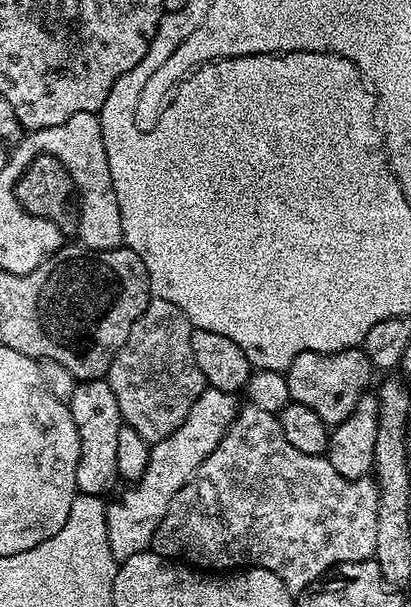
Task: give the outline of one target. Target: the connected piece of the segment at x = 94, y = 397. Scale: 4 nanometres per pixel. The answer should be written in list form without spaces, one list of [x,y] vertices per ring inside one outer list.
[[[107,379],[86,380],[77,383],[74,394],[67,400],[70,414],[74,418],[74,426],[78,426],[80,453],[78,454],[78,470],[76,471],[77,493],[85,496],[103,497],[104,492],[118,484],[118,430],[122,426],[118,398],[114,398],[114,390],[110,390]]]

